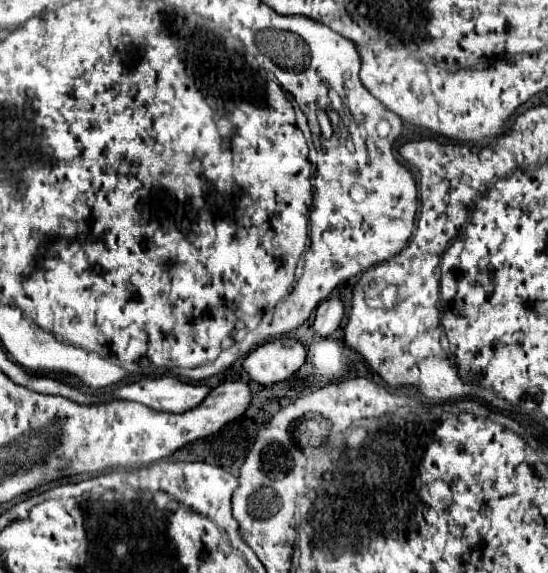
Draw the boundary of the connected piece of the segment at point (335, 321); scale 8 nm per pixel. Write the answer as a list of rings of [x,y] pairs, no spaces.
[[[339,297],[325,299],[317,307],[315,321],[313,321],[313,329],[317,331],[317,335],[327,337],[327,335],[331,335],[341,325],[343,315],[345,315],[345,307],[343,307],[343,301]]]

